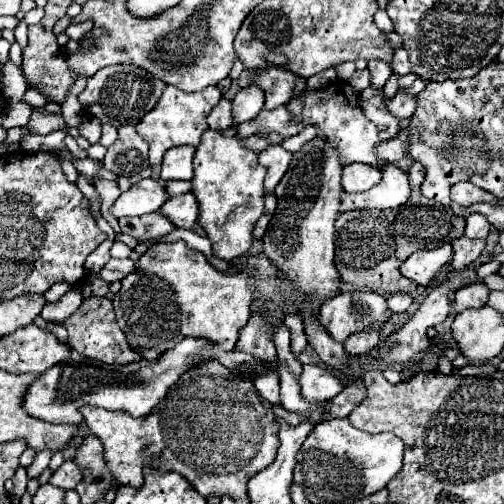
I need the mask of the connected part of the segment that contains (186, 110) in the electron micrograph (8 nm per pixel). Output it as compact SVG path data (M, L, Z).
M166 86L162 98L158 100L158 104L154 106L154 110L150 110L136 126L136 132L148 142L150 146L150 164L160 164L162 156L168 148L174 146L198 146L200 144L200 136L204 130L208 130L206 124L206 116L212 112L212 108L218 104L218 100L222 98L220 88L206 88L206 92L196 92L196 94L188 94L182 92L174 86Z

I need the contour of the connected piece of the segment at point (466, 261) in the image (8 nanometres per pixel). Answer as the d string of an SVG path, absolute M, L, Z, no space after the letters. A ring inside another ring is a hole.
M462 236L458 240L452 242L452 248L454 248L454 256L452 256L452 262L448 266L448 272L454 272L454 270L460 270L464 266L470 266L474 264L482 250L484 250L484 240L472 240L468 236Z

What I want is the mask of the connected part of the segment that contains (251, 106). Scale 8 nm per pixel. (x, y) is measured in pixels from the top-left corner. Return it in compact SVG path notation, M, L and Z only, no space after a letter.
M250 84L242 88L234 100L232 100L232 118L236 124L252 120L260 110L264 108L264 96L262 90L256 88L256 84Z

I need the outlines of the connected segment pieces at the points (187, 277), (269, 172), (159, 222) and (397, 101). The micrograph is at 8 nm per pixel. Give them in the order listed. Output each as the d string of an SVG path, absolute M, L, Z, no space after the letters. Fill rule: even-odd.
M182 240L154 246L158 246L158 250L146 252L142 264L122 280L122 288L112 300L116 322L126 334L130 348L142 358L154 360L168 348L174 348L182 338L190 336L214 342L226 352L232 350L240 330L250 318L252 276L214 270L202 252L188 248ZM156 254L164 254L164 276L154 274Z
M268 146L264 152L258 154L258 164L266 168L266 180L264 180L266 192L274 192L274 186L286 174L290 160L292 160L292 154L282 146Z
M152 212L152 214L144 214L138 218L122 218L120 222L120 230L122 234L130 234L138 240L154 240L154 238L162 238L166 234L170 234L176 226L166 220L166 216L162 216L160 212Z
M400 90L392 100L386 102L386 108L394 118L406 120L414 114L414 104L416 104L416 98L408 98L408 94L404 90Z

